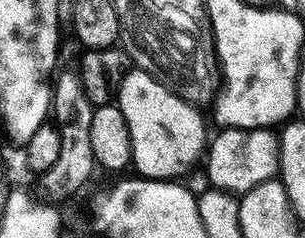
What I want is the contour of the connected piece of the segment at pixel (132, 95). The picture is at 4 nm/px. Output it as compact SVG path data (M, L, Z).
M132 69L127 74L117 92L117 106L125 113L129 137L133 141L131 161L142 178L174 180L198 155L200 158L204 154L209 134L203 128L200 108L168 89L149 72Z

